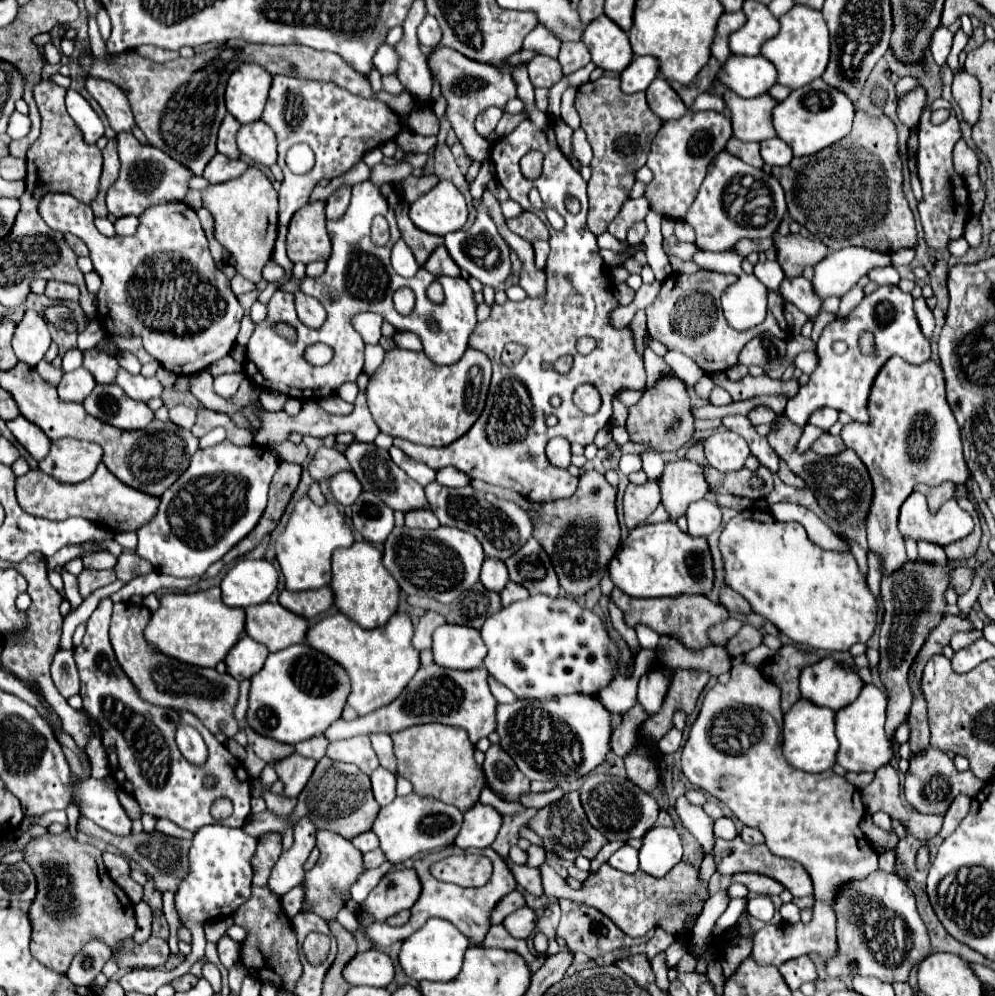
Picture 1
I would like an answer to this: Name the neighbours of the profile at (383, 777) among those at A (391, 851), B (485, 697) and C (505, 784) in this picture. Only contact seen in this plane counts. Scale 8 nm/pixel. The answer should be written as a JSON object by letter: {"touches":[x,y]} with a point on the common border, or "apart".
{"A":{"touches":[389,803]},"B":"apart","C":"apart"}

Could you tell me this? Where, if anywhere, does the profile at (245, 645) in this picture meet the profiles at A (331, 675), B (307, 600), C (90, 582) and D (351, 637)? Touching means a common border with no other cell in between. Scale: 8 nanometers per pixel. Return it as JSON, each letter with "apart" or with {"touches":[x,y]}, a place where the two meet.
{"A":{"touches":[261,667]},"B":"apart","C":"apart","D":"apart"}

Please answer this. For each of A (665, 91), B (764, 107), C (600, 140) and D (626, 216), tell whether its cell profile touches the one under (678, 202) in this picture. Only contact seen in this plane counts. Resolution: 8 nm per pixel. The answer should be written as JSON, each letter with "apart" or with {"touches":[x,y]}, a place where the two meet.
{"A":{"touches":[676,118]},"B":{"touches":[731,126]},"C":{"touches":[650,143]},"D":{"touches":[647,201]}}

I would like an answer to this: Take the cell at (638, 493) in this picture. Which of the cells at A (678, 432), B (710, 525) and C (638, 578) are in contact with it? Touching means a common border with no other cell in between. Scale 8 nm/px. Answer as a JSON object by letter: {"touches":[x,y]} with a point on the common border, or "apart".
{"A":"apart","B":"apart","C":{"touches":[637,526]}}

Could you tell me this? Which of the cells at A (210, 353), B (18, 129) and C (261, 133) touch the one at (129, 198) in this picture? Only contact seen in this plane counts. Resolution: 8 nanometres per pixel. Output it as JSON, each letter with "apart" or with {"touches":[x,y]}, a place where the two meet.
{"A":{"touches":[160,204]},"B":"apart","C":"apart"}

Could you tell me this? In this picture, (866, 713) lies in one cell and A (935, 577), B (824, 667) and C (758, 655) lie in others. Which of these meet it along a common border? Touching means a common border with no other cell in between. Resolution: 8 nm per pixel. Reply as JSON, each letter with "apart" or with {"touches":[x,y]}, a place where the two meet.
{"A":{"touches":[885,717]},"B":{"touches":[851,702]},"C":"apart"}

